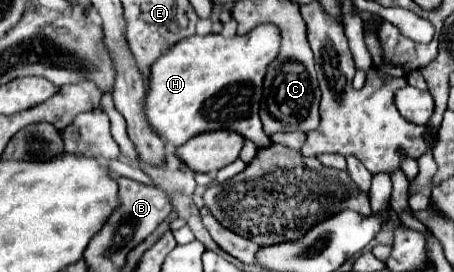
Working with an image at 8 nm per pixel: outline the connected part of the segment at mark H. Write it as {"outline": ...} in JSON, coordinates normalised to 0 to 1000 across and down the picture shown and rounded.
{"outline":[[[570,88],[540,132],[518,125],[509,140],[496,140],[487,125],[460,125],[399,147],[333,243],[337,265],[328,338],[319,353],[324,441],[333,441],[341,485],[381,537],[403,537],[416,507],[465,478],[518,478],[562,522],[566,544],[593,537],[597,515],[579,485],[570,441],[570,368],[579,346],[579,287],[588,272],[593,235],[615,206],[615,176],[619,118],[606,88]]]}

